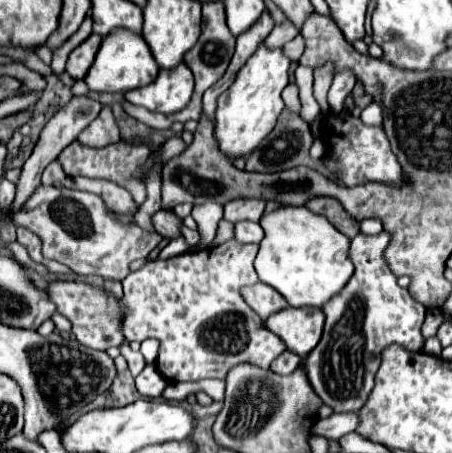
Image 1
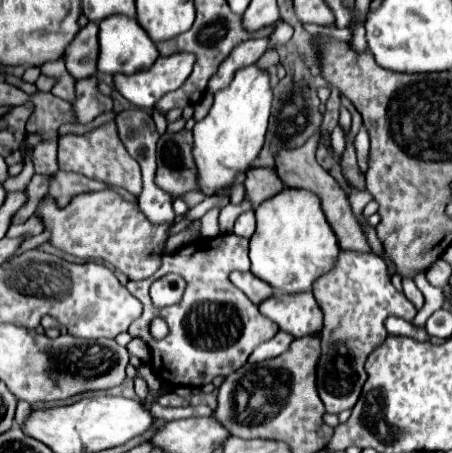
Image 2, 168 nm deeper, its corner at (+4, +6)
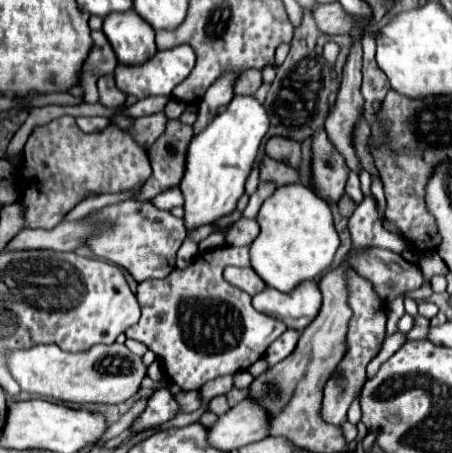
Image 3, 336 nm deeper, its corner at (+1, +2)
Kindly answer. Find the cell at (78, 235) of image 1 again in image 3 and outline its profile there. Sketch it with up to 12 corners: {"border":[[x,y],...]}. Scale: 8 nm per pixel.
{"border":[[151,202],[93,210],[85,246],[137,282],[165,278],[187,236]]}

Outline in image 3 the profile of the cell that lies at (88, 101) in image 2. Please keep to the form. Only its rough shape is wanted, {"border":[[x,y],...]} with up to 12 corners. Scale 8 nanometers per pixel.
{"border":[[113,74],[97,82],[99,104],[123,106],[123,92],[115,86]]}

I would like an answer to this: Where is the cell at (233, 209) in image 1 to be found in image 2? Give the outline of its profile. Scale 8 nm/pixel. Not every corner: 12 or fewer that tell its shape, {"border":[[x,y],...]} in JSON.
{"border":[[274,168],[246,172],[246,198],[254,208],[284,188]]}

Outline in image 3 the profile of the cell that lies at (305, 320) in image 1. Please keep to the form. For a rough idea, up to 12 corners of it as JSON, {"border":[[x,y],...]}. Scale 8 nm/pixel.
{"border":[[315,282],[289,294],[265,288],[253,306],[303,332],[319,314]]}

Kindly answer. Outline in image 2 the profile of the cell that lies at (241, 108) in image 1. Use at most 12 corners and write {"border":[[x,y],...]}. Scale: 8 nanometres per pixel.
{"border":[[236,72],[194,124],[200,192],[214,196],[264,144],[272,88]]}

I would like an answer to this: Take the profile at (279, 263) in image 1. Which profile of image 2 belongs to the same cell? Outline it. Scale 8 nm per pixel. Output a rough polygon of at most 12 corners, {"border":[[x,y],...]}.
{"border":[[308,190],[256,210],[252,272],[296,294],[332,270],[338,240]]}

